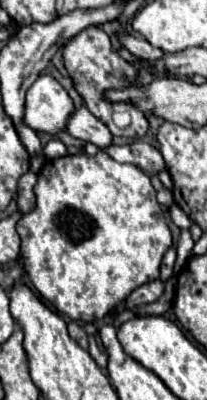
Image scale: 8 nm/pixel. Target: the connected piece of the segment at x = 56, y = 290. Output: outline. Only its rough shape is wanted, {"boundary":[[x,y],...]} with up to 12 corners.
{"boundary":[[47,160],[19,262],[61,314],[103,320],[173,244],[149,176]]}

